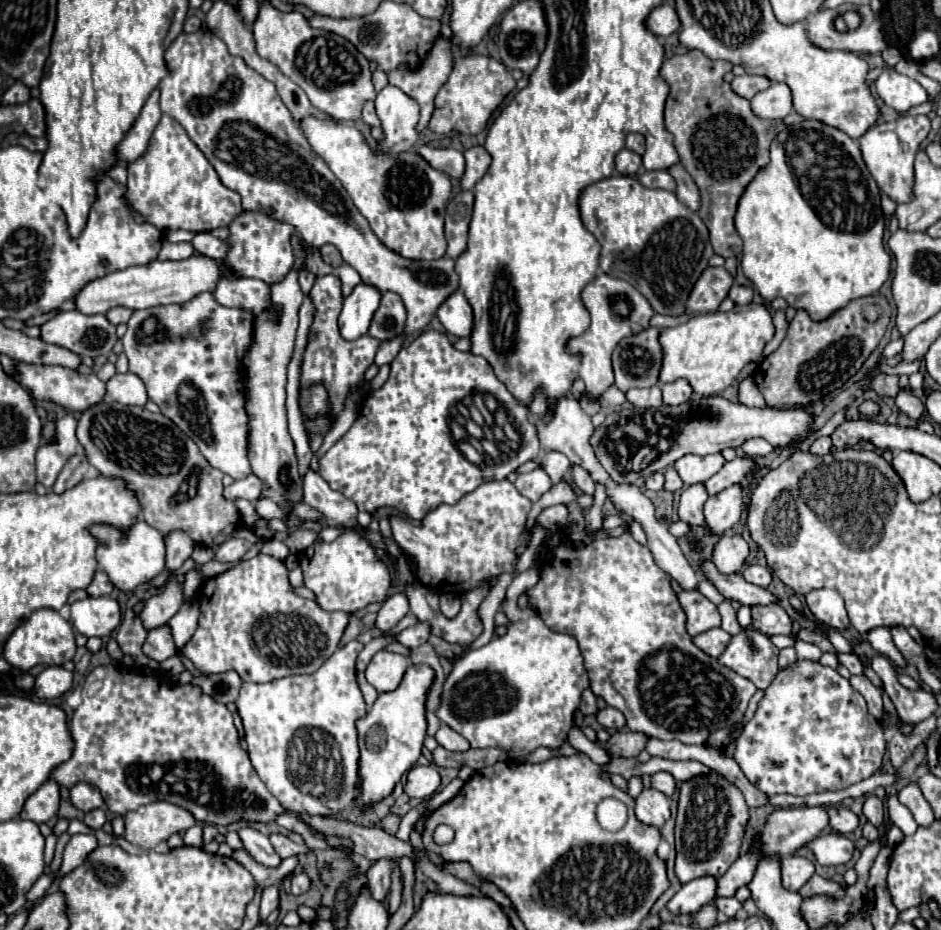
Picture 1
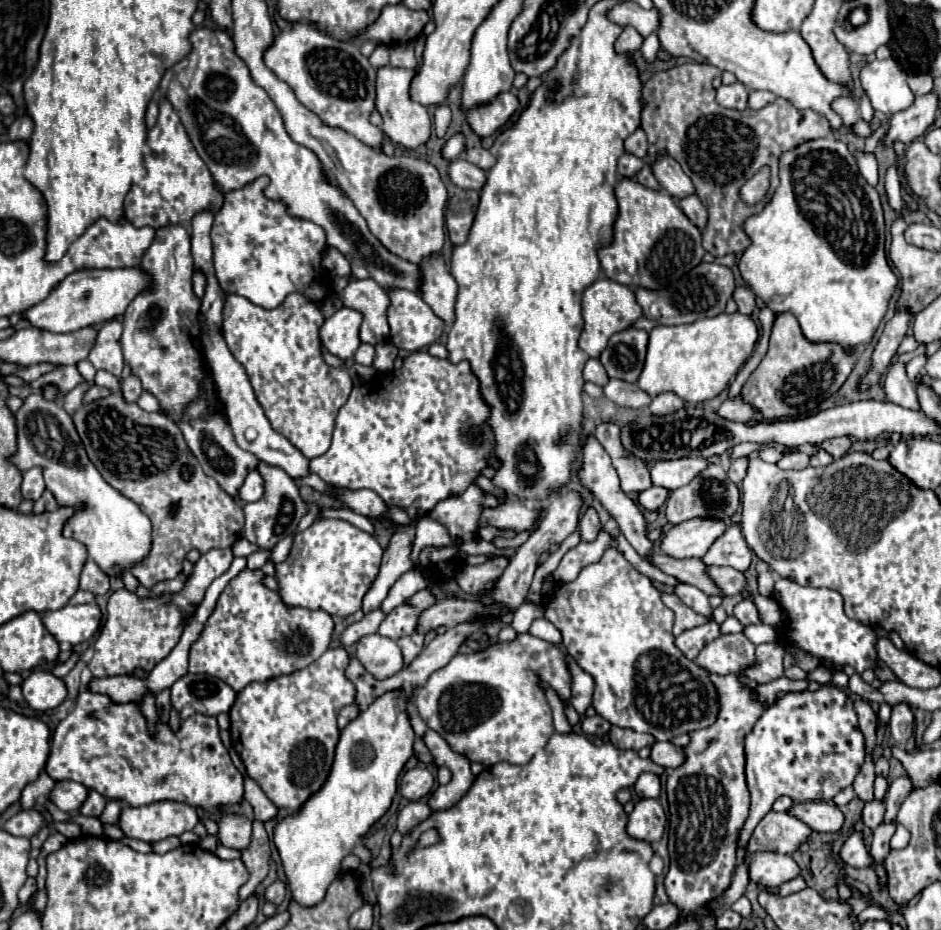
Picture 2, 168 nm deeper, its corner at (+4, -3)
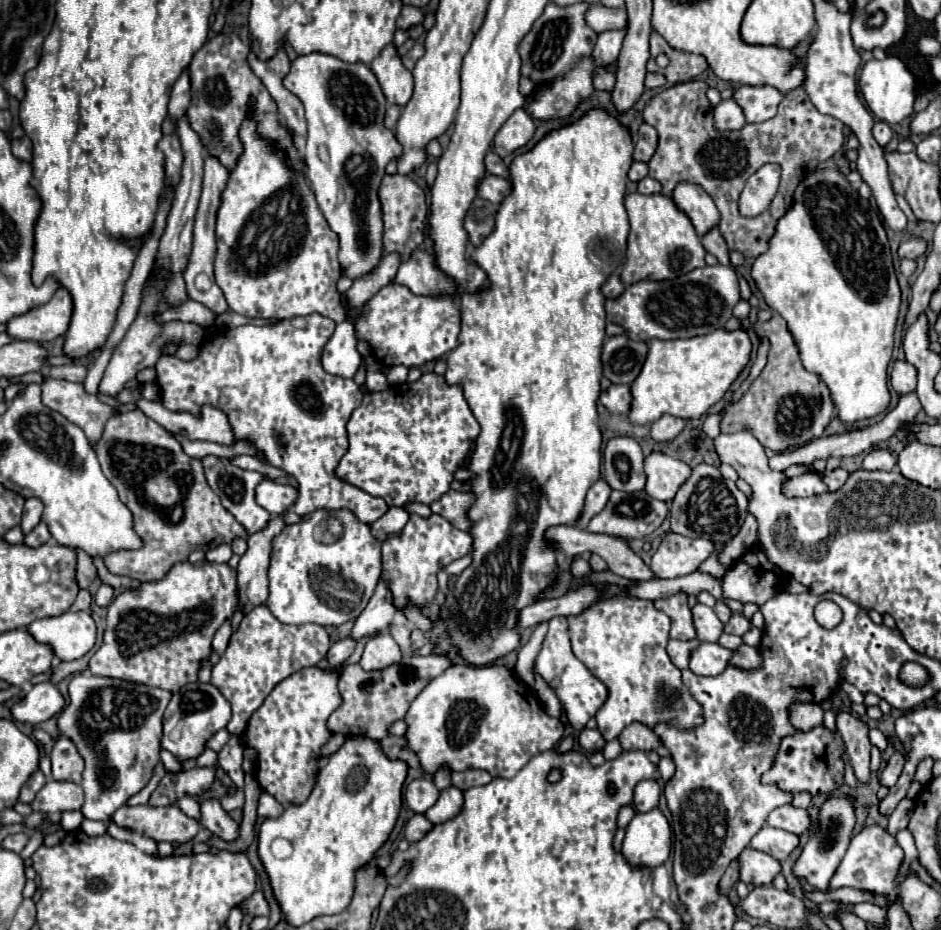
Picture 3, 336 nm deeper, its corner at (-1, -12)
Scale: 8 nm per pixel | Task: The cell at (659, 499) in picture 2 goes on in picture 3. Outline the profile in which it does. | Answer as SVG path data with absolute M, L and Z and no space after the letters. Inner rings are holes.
M613 491L605 509L595 515L589 523L589 531L591 533L609 533L609 535L617 535L617 537L625 537L625 539L643 539L647 535L651 535L667 517L669 509L667 503L659 501L659 499L651 499L645 491L637 491L637 493L623 493L623 491Z

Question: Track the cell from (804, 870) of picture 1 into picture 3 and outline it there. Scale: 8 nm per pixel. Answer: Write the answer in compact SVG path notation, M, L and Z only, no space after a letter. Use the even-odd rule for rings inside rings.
M745 847L739 855L741 859L741 871L739 877L747 885L771 885L773 879L781 873L781 863L777 859L771 859L771 855L763 851L755 851L751 847Z

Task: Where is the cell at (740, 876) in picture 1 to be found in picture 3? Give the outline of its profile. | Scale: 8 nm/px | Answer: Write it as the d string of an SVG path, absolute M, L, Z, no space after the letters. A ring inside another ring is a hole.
M765 825L751 839L749 847L757 849L757 851L763 851L763 853L769 853L777 861L785 861L791 855L791 851L799 847L799 837L795 833L789 833L789 831Z

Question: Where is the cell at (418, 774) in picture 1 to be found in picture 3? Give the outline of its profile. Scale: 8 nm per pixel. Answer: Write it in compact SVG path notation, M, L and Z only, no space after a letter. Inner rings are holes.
M415 779L405 789L405 801L409 809L415 813L425 813L439 797L439 789L433 785L433 781L427 779Z

